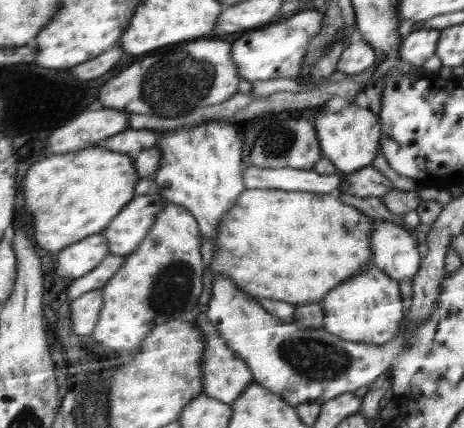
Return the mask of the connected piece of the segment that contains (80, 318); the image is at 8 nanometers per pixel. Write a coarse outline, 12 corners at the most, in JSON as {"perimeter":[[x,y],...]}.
{"perimeter":[[105,289],[71,302],[73,331],[91,336],[105,308]]}

